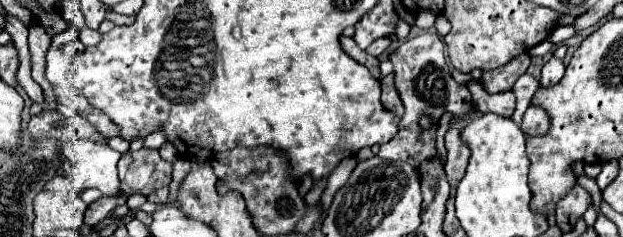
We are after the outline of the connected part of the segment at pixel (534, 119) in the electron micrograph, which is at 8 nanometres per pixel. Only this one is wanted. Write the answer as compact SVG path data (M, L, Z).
M529 105L529 109L523 115L523 133L525 135L547 135L551 127L551 117L545 109L537 105Z

